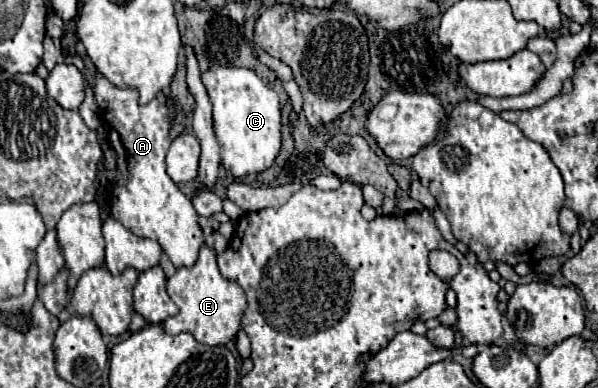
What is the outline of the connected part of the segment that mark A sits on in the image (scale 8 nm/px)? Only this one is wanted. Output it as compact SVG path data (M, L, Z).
M96 74L94 96L104 120L110 124L110 144L118 154L118 180L112 186L112 218L136 236L156 240L176 268L192 266L200 248L206 246L208 240L218 240L216 254L224 252L228 240L218 232L204 234L192 200L178 190L166 172L164 158L170 148L168 130L178 114L174 106L166 106L166 94L162 92L142 106L138 104L138 92L134 88L116 88L104 76Z

